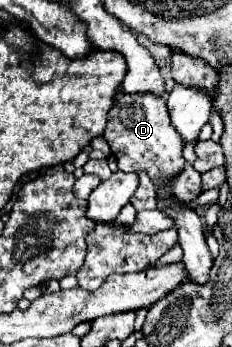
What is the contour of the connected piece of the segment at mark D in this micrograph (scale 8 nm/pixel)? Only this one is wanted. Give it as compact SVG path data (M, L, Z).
M124 94L122 98L118 98L110 110L104 138L110 144L110 150L118 162L118 170L146 172L152 178L154 186L168 188L170 182L184 170L184 144L176 128L170 124L166 102L162 98L146 94Z

